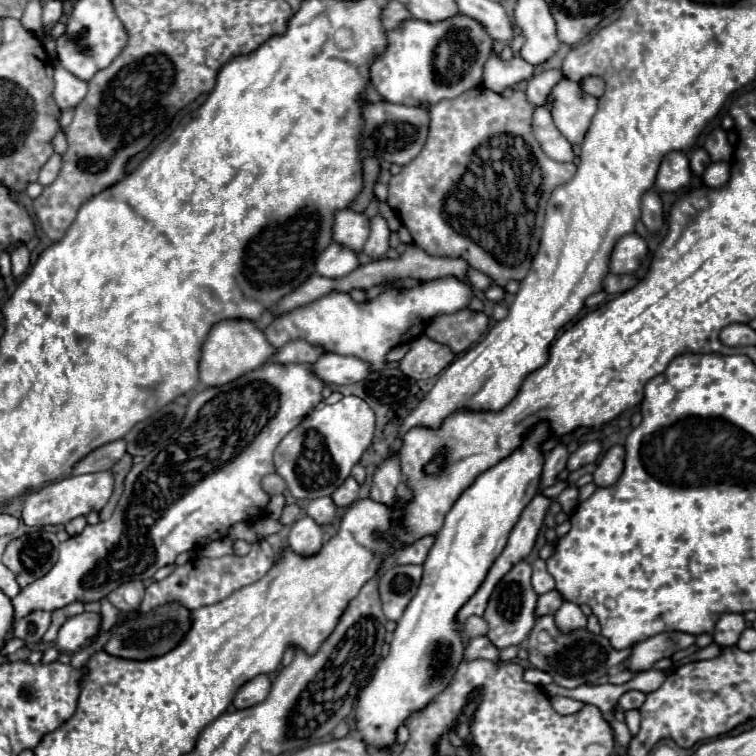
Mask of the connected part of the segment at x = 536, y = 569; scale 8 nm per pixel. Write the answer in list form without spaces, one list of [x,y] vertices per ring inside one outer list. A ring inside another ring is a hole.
[[[537,559],[533,563],[533,589],[537,595],[543,595],[551,589],[555,589],[555,581],[551,579],[549,571],[547,571],[547,565],[543,559]]]

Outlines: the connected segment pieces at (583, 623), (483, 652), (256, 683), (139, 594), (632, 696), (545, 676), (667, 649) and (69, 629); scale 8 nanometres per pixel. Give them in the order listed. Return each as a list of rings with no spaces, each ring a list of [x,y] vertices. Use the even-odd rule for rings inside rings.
[[[565,601],[559,611],[555,613],[555,623],[561,631],[573,631],[573,629],[583,629],[587,627],[587,617],[579,609],[579,605]]]
[[[487,637],[469,639],[465,645],[465,661],[475,661],[475,659],[497,661],[497,657],[499,657],[499,649]]]
[[[257,675],[255,679],[251,679],[249,683],[245,683],[237,695],[235,695],[235,709],[243,709],[243,707],[253,707],[255,703],[261,703],[271,691],[271,679],[269,675]]]
[[[129,581],[129,583],[119,585],[115,591],[111,591],[107,599],[113,603],[113,607],[117,607],[117,611],[133,611],[143,601],[143,595],[145,595],[143,583]]]
[[[631,691],[621,697],[621,705],[631,705],[631,709],[639,709],[643,705],[643,699],[645,699],[645,693]]]
[[[527,669],[524,672],[523,679],[527,681],[527,683],[533,683],[533,685],[539,685],[539,687],[545,687],[545,685],[553,682],[553,677],[549,675],[549,673],[545,673],[545,671],[539,671],[536,669]]]
[[[659,633],[651,639],[639,641],[633,645],[627,669],[631,673],[641,673],[651,669],[659,659],[673,657],[677,651],[683,651],[695,643],[695,637],[689,633]]]
[[[81,613],[63,623],[57,635],[57,649],[75,653],[101,631],[101,613]]]

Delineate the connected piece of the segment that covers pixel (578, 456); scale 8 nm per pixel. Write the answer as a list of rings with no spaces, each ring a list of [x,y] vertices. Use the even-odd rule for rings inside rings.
[[[587,441],[587,443],[579,445],[577,451],[569,457],[567,469],[569,469],[569,471],[575,471],[575,469],[579,469],[581,465],[587,465],[587,463],[597,461],[597,457],[601,455],[601,451],[603,451],[601,441]]]

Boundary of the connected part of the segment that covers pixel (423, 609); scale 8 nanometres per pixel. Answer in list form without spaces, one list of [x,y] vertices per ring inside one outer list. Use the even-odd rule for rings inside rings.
[[[545,423],[533,427],[523,445],[507,459],[481,473],[447,513],[423,563],[419,589],[397,621],[389,643],[389,655],[377,663],[373,679],[357,695],[355,729],[367,747],[383,751],[395,745],[397,729],[413,713],[427,707],[459,669],[463,661],[463,637],[457,621],[459,607],[481,587],[491,563],[501,555],[521,511],[535,497],[543,467],[539,443],[547,433],[549,427]]]

